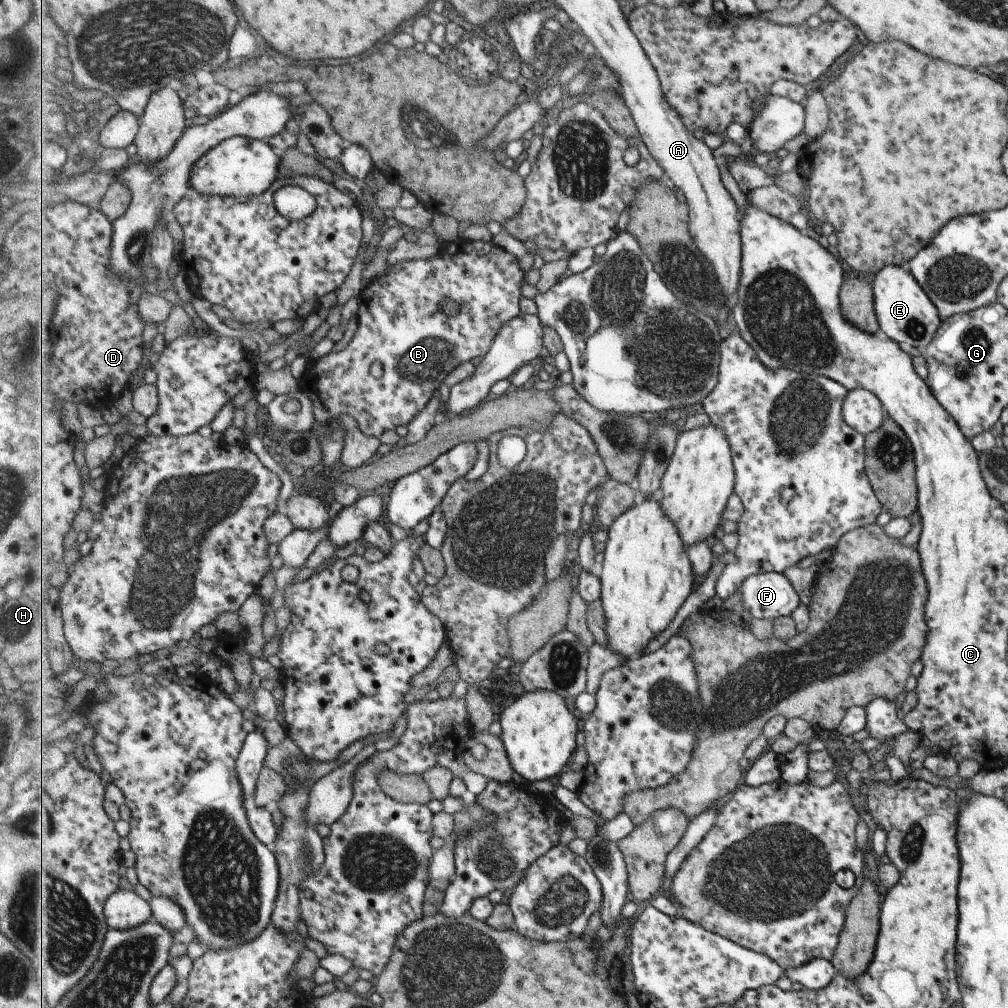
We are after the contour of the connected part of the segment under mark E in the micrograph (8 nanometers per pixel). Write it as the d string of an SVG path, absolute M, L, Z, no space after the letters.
M884 266L874 274L870 286L879 334L914 349L922 350L926 347L939 328L941 320L933 303L925 296L915 279L899 266Z

